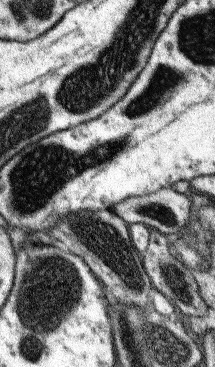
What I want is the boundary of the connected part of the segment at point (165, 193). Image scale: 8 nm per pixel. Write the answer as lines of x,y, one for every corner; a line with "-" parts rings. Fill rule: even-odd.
172,187
144,196
131,196
114,205
112,212
130,224
139,222
166,234
178,234
190,220
190,200

